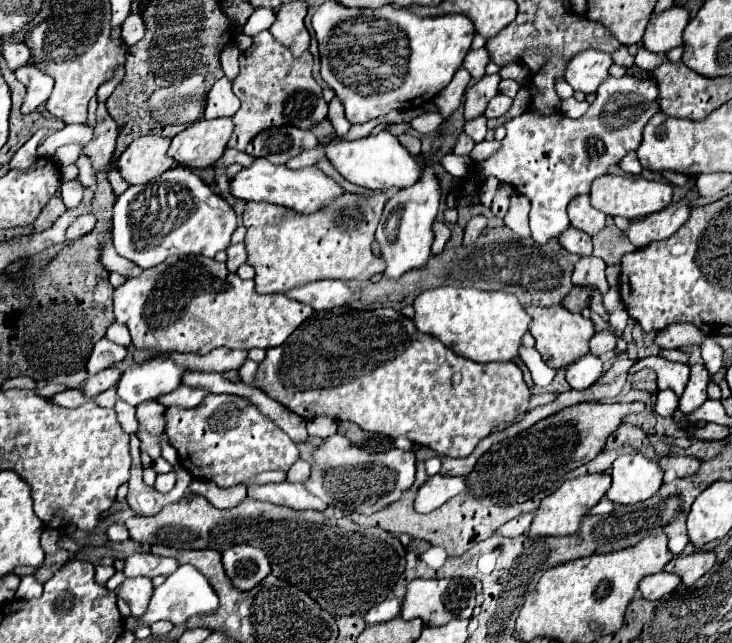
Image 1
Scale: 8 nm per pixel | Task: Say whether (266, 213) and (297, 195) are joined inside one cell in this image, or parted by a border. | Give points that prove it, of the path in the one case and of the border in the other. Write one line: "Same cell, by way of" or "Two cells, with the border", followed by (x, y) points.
Two cells, with the border (255, 201), (270, 202), (271, 204), (284, 206), (285, 210), (291, 209), (301, 214), (311, 215), (320, 211)

